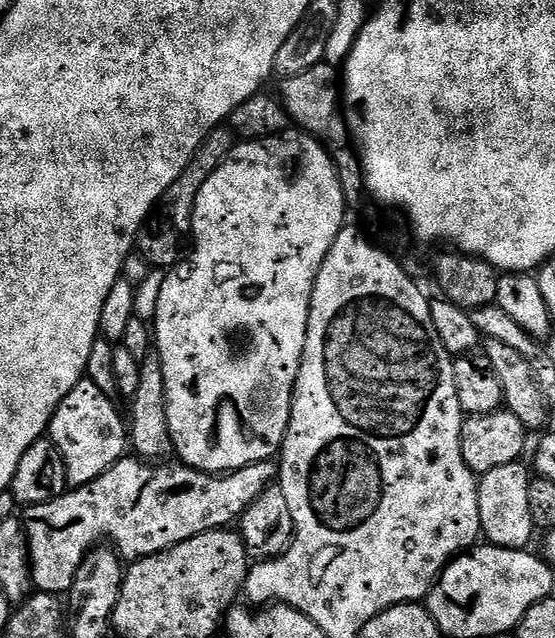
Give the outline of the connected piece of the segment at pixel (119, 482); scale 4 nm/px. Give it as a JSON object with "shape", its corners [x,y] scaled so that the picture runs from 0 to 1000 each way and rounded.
{"shape":[[[225,713],[214,723],[207,723],[184,745],[177,745],[177,751],[169,751],[153,760],[139,760],[124,765],[105,782],[90,782],[83,788],[49,793],[41,799],[43,810],[40,809],[40,821],[43,835],[50,842],[50,876],[58,881],[59,918],[74,929],[121,931],[124,920],[133,914],[133,901],[141,901],[141,889],[148,889],[148,876],[155,876],[155,870],[164,861],[171,861],[175,854],[187,850],[193,850],[200,859],[207,861],[218,875],[229,876],[232,881],[241,881],[250,879],[254,873],[268,873],[279,867],[299,864],[321,851],[335,851],[335,845],[350,845],[350,839],[364,839],[371,832],[409,829],[423,824],[431,818],[436,806],[472,776],[472,770],[479,770],[483,762],[492,759],[501,748],[501,729],[490,719],[467,723],[465,726],[450,726],[443,732],[429,732],[420,741],[366,741],[330,726],[315,726],[317,729],[295,727],[303,726],[268,726],[265,721],[243,713]]]}

